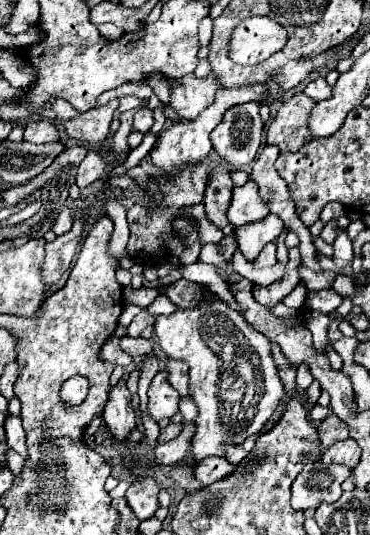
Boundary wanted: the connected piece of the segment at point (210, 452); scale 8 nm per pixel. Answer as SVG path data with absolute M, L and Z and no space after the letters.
M217 296L213 300L203 300L195 310L177 310L171 316L159 316L155 322L155 336L167 356L185 360L189 366L189 392L199 408L195 418L195 434L191 438L191 454L195 464L207 456L225 456L225 444L237 446L243 444L247 436L259 434L285 396L285 388L277 376L277 366L271 356L269 340L251 328L239 312L227 308L227 304Z

